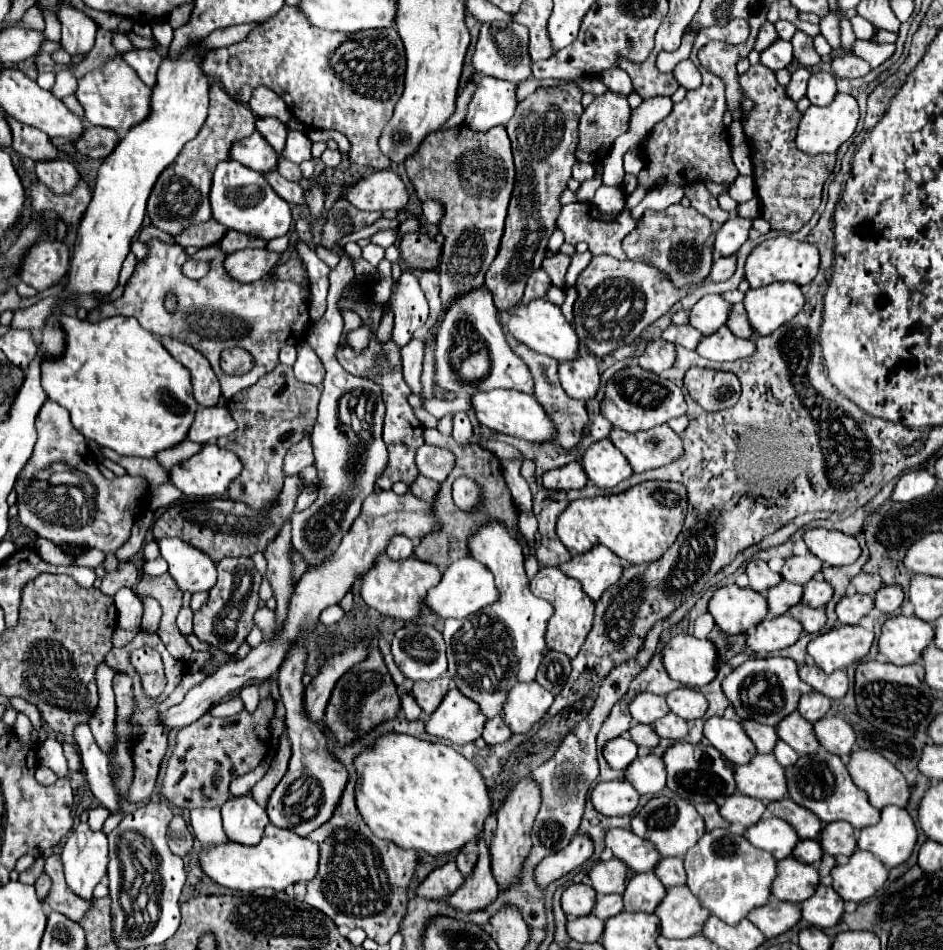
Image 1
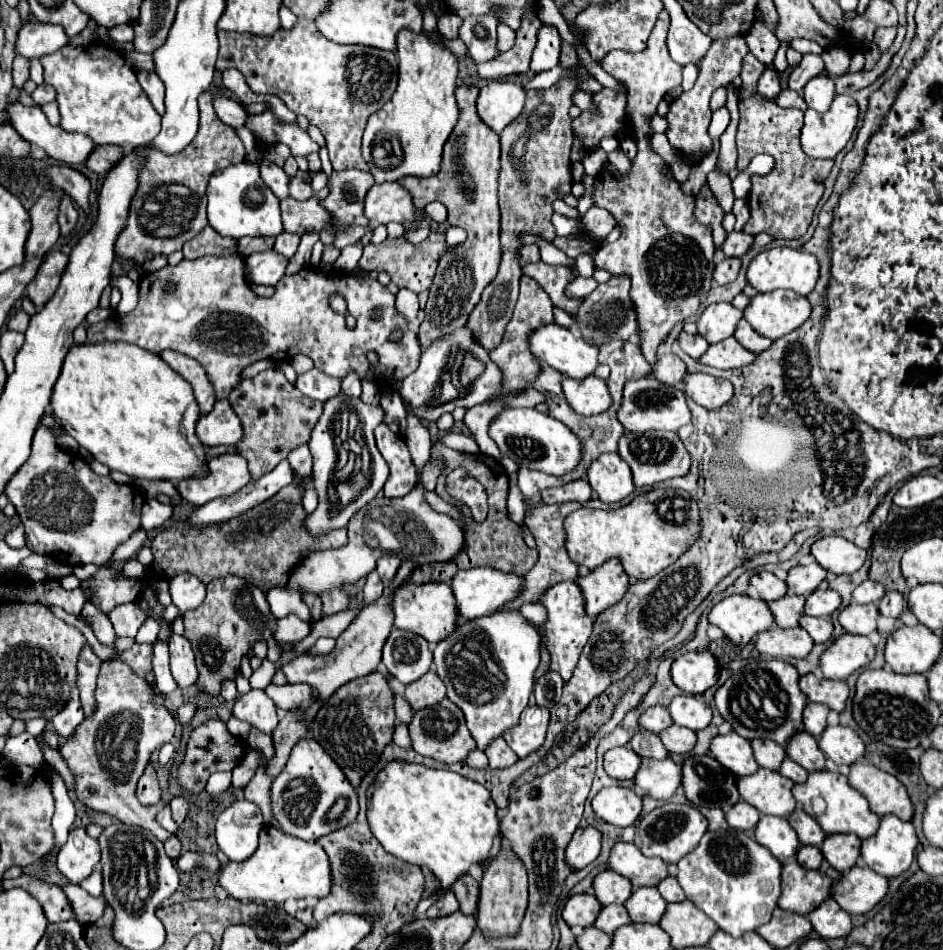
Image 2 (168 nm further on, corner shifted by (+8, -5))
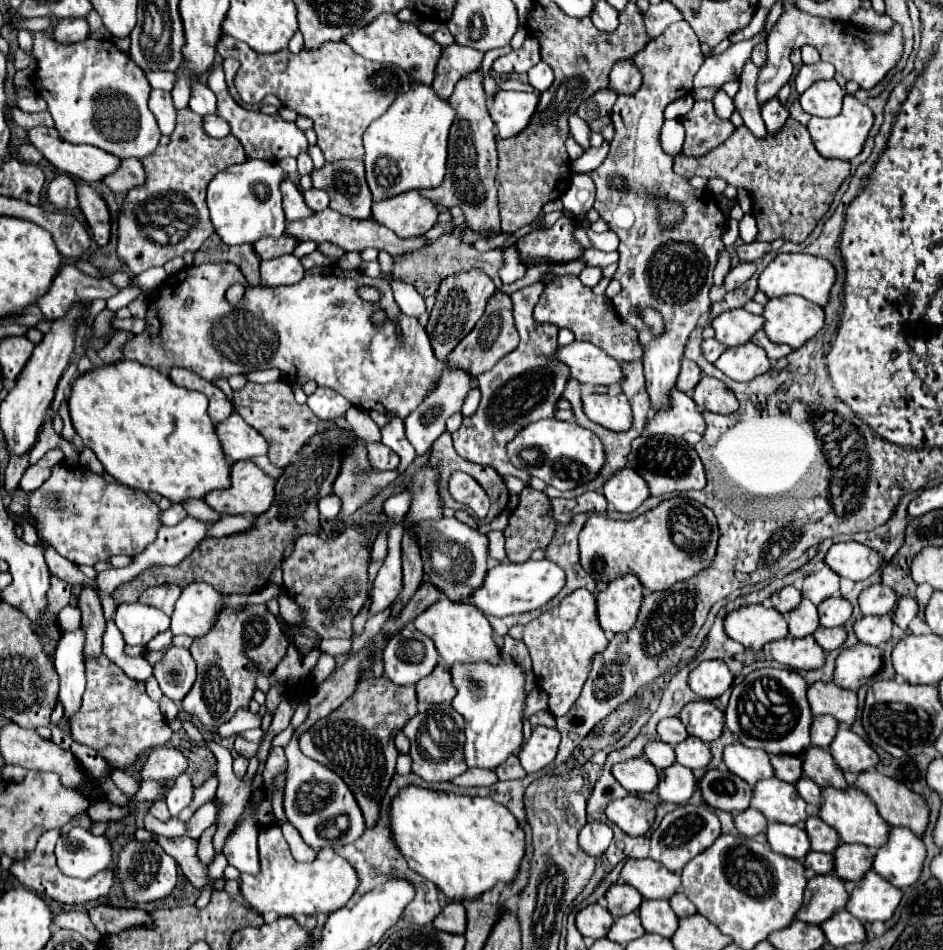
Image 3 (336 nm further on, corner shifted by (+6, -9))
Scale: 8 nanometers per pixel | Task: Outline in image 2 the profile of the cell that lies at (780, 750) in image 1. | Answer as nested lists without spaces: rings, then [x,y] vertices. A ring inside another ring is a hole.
[[[785,758],[781,768],[779,768],[779,774],[783,774],[785,778],[793,780],[793,782],[803,782],[803,778],[807,778],[807,770],[803,770],[799,764],[795,764],[791,758]]]

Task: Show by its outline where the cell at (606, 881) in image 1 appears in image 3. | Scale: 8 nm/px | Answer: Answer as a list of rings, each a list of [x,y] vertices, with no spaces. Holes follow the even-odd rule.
[[[629,884],[611,886],[605,894],[605,900],[607,900],[607,908],[613,914],[613,918],[639,910],[639,906],[643,902],[641,894],[637,894],[637,890],[633,890]]]

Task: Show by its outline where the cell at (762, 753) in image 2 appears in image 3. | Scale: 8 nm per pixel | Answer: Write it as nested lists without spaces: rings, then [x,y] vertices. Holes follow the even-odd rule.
[[[771,754],[771,764],[775,768],[775,776],[781,778],[783,782],[795,784],[803,776],[803,760],[799,756],[791,754]]]

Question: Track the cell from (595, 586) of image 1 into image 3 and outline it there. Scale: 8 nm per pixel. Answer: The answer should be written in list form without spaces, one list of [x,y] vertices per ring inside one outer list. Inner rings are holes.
[[[625,576],[607,584],[597,596],[597,612],[601,628],[607,636],[629,632],[637,622],[643,602],[643,586],[633,576]]]

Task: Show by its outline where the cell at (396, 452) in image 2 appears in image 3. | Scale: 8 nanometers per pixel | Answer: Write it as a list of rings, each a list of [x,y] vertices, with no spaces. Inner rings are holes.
[[[367,444],[367,458],[375,470],[393,470],[399,466],[399,456],[385,444]]]

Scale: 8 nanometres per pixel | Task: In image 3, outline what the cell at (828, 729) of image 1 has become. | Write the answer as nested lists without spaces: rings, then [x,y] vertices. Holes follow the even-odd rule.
[[[849,728],[837,730],[837,736],[831,742],[829,752],[843,772],[861,774],[865,770],[873,770],[879,762],[877,752]]]

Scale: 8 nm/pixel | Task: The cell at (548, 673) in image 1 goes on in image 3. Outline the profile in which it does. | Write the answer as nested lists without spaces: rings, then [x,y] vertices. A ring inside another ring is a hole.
[[[537,686],[529,692],[527,700],[525,700],[525,710],[523,710],[523,718],[539,712],[539,710],[547,710],[547,698],[545,698],[545,692],[539,690]]]

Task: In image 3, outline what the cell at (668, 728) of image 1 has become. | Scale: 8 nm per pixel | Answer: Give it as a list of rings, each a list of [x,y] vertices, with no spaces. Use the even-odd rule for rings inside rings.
[[[689,736],[685,742],[677,744],[675,754],[677,754],[677,762],[691,770],[705,770],[713,758],[709,746],[695,736]]]

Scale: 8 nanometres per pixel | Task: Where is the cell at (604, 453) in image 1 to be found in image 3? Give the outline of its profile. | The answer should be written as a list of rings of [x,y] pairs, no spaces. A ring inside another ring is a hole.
[[[625,468],[621,474],[615,474],[603,488],[605,498],[619,512],[635,512],[649,498],[649,486],[633,468]]]

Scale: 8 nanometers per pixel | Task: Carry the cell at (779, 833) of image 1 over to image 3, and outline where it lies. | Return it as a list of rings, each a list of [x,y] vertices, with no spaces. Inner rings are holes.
[[[771,822],[767,826],[767,840],[769,846],[789,858],[805,858],[811,852],[811,842],[803,826],[791,826],[791,824],[777,824]]]

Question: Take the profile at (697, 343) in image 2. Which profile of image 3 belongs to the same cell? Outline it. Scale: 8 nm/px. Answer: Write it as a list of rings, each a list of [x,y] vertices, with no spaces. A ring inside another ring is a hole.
[[[715,338],[703,342],[703,354],[705,354],[705,358],[707,358],[709,362],[715,362],[725,350],[727,350],[727,346],[721,344],[721,342],[717,342]]]

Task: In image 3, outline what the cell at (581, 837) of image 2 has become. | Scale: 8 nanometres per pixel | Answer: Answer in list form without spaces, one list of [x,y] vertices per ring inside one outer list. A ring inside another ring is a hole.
[[[587,822],[579,832],[579,844],[587,854],[599,858],[613,840],[613,830],[603,822]]]

